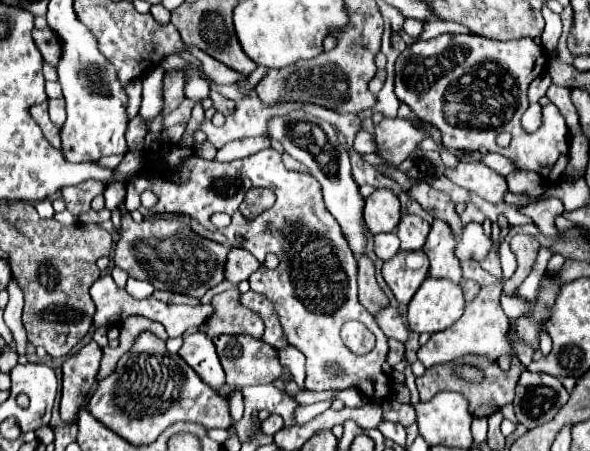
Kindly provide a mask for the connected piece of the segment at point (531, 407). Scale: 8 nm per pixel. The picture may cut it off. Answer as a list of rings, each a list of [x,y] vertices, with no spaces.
[[[525,371],[517,383],[515,415],[529,431],[551,421],[557,411],[567,403],[569,393],[561,381],[547,373]]]

